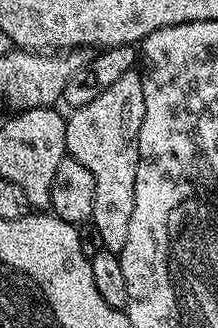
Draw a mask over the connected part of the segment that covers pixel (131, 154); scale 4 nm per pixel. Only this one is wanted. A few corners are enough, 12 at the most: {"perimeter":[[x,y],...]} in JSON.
{"perimeter":[[139,71],[66,116],[66,153],[94,174],[90,223],[126,246],[134,214]]}

